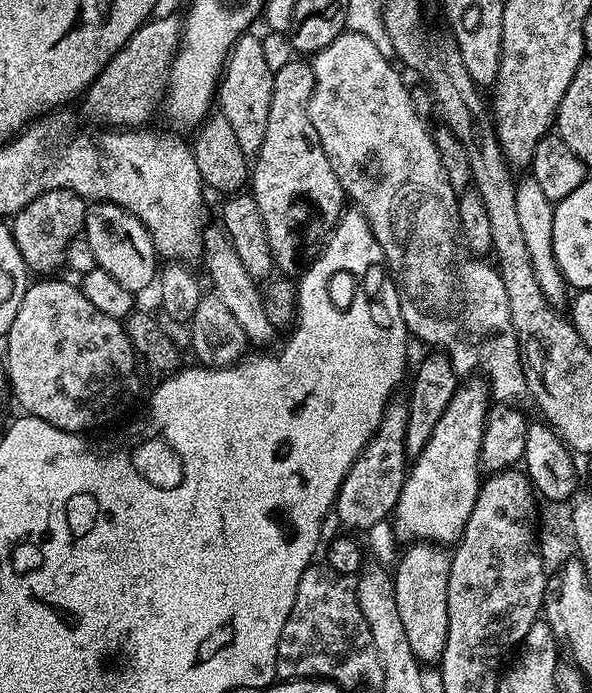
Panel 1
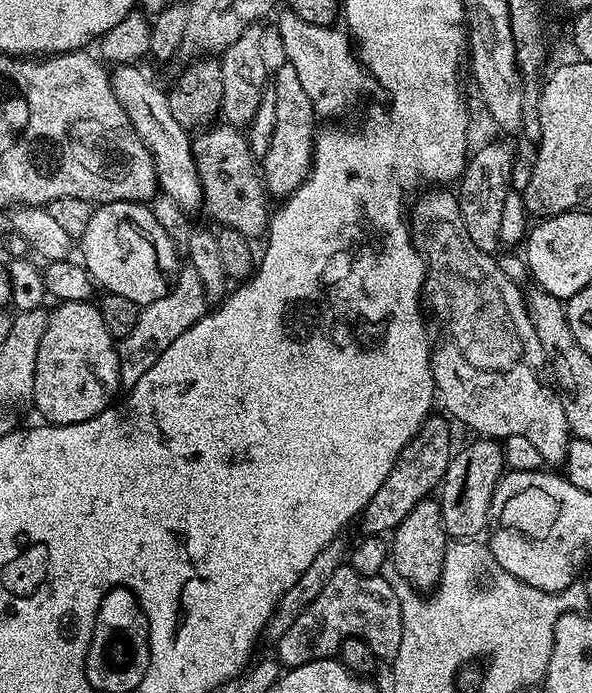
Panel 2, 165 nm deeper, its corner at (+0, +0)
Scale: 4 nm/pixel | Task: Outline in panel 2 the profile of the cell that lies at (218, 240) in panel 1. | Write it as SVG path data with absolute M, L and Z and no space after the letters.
M117 64L111 69L112 89L126 110L126 118L147 146L148 153L156 167L156 183L165 196L174 198L184 212L195 214L201 211L204 191L200 185L200 175L196 169L196 159L192 153L192 140L189 129L178 126L174 113L170 110L167 91L159 88L136 64Z

